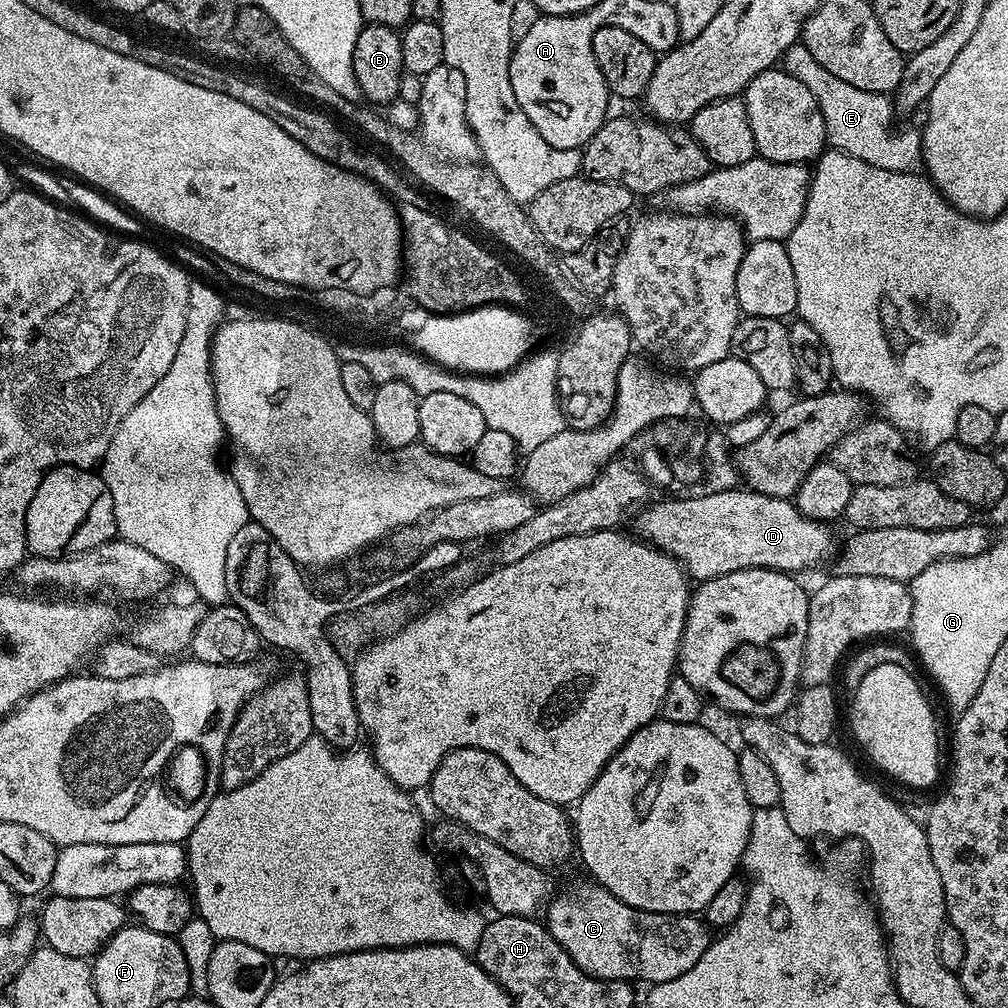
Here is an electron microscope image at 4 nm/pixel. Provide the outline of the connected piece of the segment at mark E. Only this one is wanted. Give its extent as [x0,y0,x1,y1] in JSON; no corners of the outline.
[782,42,924,172]

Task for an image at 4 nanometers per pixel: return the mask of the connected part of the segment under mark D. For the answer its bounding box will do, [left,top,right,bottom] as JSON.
[635,486,838,582]

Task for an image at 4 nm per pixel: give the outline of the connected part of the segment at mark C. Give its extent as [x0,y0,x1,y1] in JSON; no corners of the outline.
[546,882,714,986]

